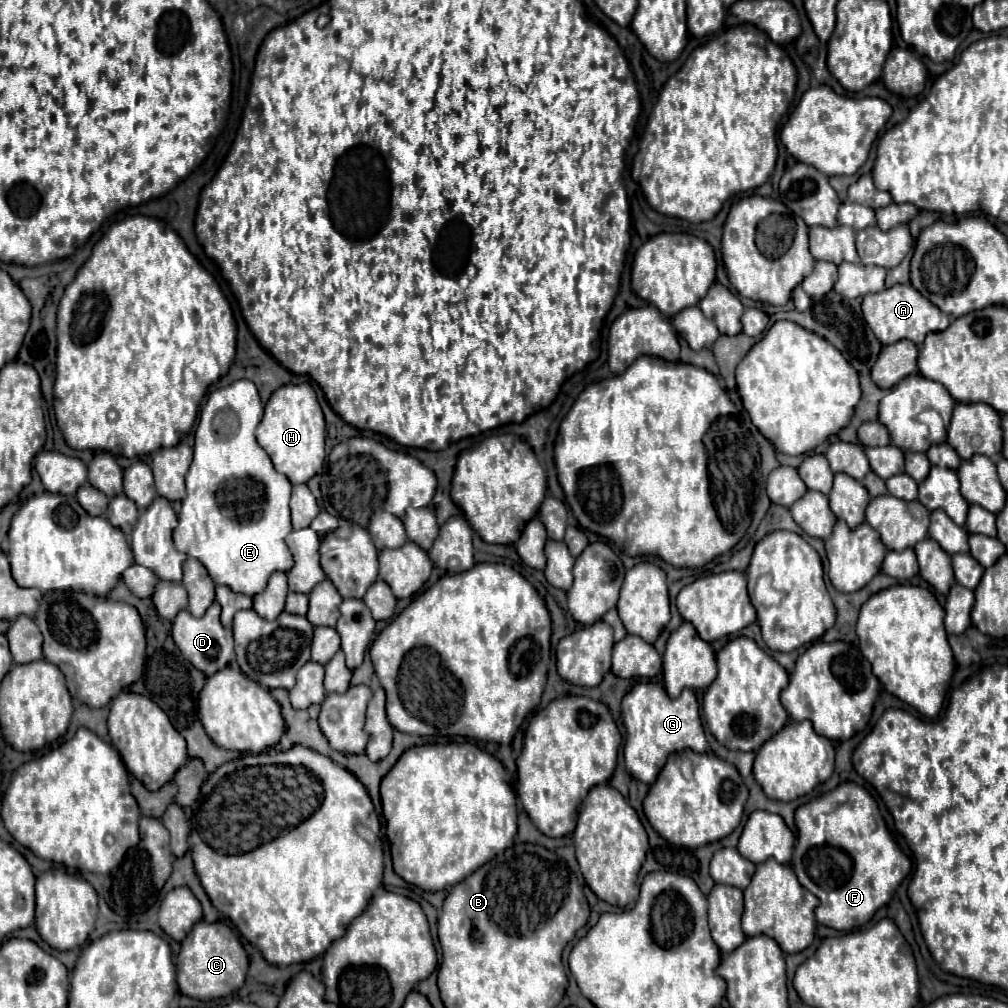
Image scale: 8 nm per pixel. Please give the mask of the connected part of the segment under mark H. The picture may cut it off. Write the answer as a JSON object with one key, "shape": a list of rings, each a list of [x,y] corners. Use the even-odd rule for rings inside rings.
{"shape":[[[309,383],[279,387],[265,405],[265,415],[257,427],[257,443],[271,457],[275,469],[293,485],[307,483],[325,466],[325,419]]]}

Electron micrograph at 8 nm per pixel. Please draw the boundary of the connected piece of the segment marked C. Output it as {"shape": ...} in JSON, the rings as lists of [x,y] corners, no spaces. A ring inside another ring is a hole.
{"shape":[[[199,921],[197,927],[193,927],[193,931],[181,943],[181,951],[177,959],[179,959],[177,961],[179,991],[199,1001],[211,1001],[237,991],[245,983],[245,973],[249,965],[247,953],[239,943],[237,935],[221,921],[217,923]],[[181,963],[183,963],[183,971],[181,971]]]}

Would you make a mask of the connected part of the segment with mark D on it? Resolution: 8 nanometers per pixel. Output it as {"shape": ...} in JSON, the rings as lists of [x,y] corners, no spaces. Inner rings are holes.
{"shape":[[[213,603],[207,609],[207,613],[199,619],[195,619],[187,609],[183,609],[177,613],[177,617],[173,621],[173,629],[171,629],[171,637],[177,643],[177,649],[181,651],[181,655],[185,655],[185,659],[189,663],[193,663],[193,667],[203,671],[207,677],[217,673],[221,667],[227,667],[229,663],[235,661],[233,633],[231,633],[231,629],[221,625],[219,615],[221,615],[221,607],[217,603]]]}

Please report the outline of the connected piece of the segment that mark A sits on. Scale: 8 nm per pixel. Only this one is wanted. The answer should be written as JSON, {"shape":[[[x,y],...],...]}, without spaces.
{"shape":[[[895,285],[879,293],[869,293],[863,297],[861,307],[867,325],[881,341],[881,345],[897,343],[897,339],[909,339],[921,345],[927,333],[945,331],[945,327],[949,327],[951,323],[951,317],[943,311],[937,311],[937,307],[933,307],[933,303],[929,303],[929,299],[925,299],[913,285]]]}

